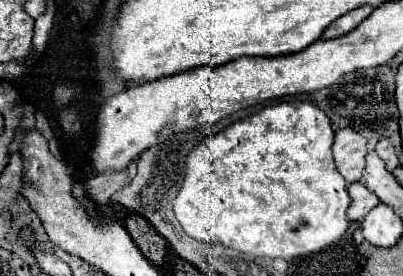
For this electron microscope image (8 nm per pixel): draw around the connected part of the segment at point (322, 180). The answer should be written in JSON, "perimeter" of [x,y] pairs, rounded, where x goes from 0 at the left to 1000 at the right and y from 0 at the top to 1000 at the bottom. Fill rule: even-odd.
{"perimeter":[[[700,370],[685,384],[665,384],[655,399],[645,399],[640,413],[625,413],[605,435],[591,435],[571,457],[561,457],[556,471],[546,471],[541,486],[511,500],[491,536],[481,536],[481,551],[471,551],[467,580],[462,580],[462,645],[457,667],[432,725],[432,768],[442,804],[452,812],[457,841],[496,877],[546,877],[566,899],[586,899],[596,913],[610,920],[630,920],[630,928],[665,928],[665,935],[744,935],[759,920],[779,920],[794,913],[799,899],[834,884],[849,870],[849,855],[864,833],[864,790],[859,790],[859,761],[868,746],[868,710],[854,667],[849,630],[839,623],[829,572],[824,572],[824,514],[829,514],[829,471],[824,471],[824,442],[819,428],[784,391],[769,370]]]}

